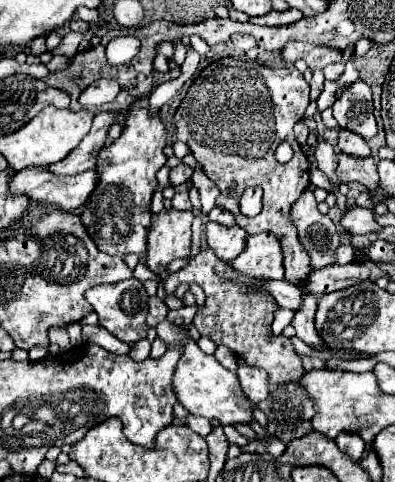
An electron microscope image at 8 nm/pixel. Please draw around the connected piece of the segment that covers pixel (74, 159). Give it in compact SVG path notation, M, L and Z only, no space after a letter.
M146 95L136 97L136 99L128 105L128 109L126 109L124 113L120 113L120 111L104 111L104 113L98 113L98 115L94 117L92 129L90 129L88 135L80 141L80 145L78 145L74 151L70 151L70 155L64 157L62 161L58 161L58 163L54 163L54 165L48 165L48 171L54 173L54 175L58 175L58 177L66 177L66 175L80 175L80 173L84 173L84 171L88 171L88 169L94 169L96 159L98 159L98 151L104 147L104 141L106 141L106 137L108 137L110 127L112 127L114 123L122 121L122 117L124 117L138 101L142 101L142 99L146 99Z

